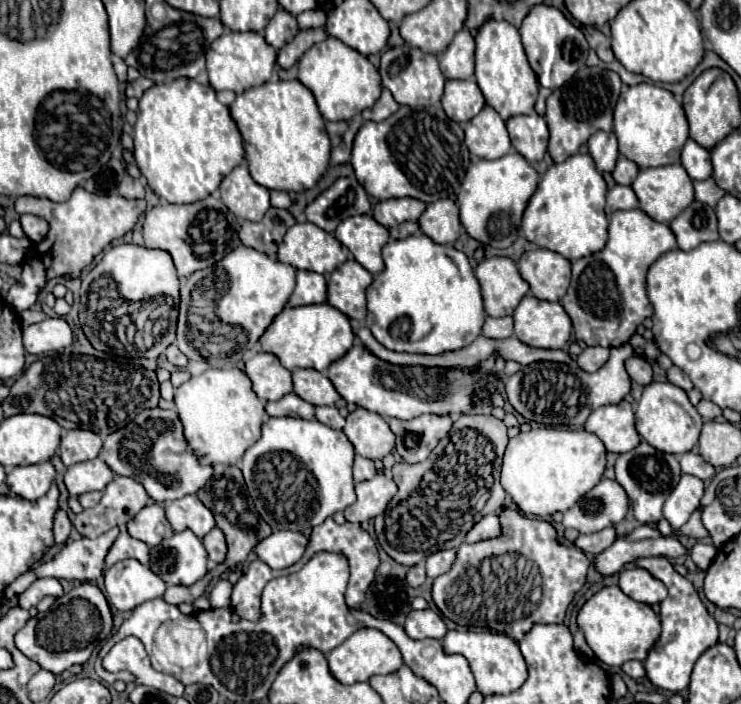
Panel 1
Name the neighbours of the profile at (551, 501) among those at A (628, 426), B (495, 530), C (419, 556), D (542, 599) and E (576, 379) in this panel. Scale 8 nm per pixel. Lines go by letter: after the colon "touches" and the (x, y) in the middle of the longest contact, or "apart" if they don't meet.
A: touches (597, 437)
B: apart
C: touches (500, 471)
D: touches (528, 516)
E: touches (561, 428)

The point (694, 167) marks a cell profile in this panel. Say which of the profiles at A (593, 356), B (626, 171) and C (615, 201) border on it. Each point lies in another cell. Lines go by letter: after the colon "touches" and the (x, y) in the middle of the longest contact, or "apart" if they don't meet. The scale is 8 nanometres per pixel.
A: apart
B: apart
C: apart

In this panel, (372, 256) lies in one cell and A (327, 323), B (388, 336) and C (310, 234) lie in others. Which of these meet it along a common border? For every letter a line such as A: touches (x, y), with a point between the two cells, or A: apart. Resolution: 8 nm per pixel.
A: apart
B: touches (382, 259)
C: touches (341, 243)

